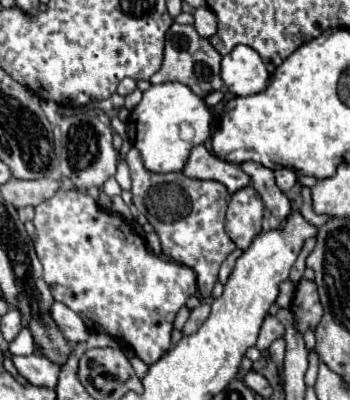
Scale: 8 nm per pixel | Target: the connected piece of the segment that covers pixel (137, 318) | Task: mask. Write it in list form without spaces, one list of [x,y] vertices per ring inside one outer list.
[[[57,190],[53,198],[35,206],[33,224],[33,244],[43,264],[43,278],[53,298],[77,312],[91,332],[107,332],[117,340],[125,340],[125,344],[129,344],[147,366],[157,362],[169,350],[173,330],[171,322],[175,314],[187,302],[187,298],[197,294],[197,278],[193,270],[153,254],[141,236],[137,236],[133,230],[125,230],[131,226],[121,216],[99,208],[91,196],[79,190]]]

